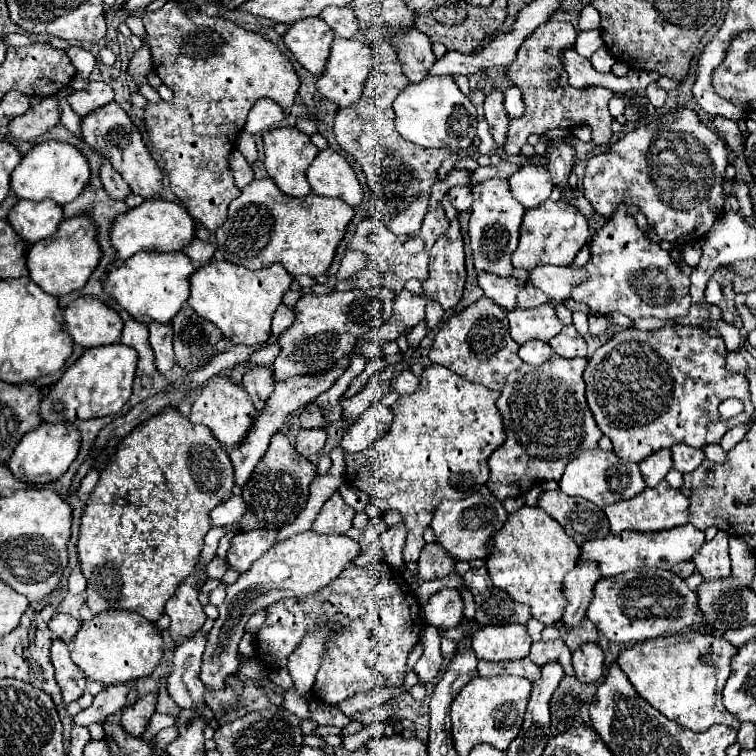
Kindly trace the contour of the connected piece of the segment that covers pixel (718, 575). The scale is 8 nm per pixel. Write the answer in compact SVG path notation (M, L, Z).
M718 531L712 541L706 541L698 553L694 553L696 571L704 581L726 579L730 575L730 557L728 557L728 533Z

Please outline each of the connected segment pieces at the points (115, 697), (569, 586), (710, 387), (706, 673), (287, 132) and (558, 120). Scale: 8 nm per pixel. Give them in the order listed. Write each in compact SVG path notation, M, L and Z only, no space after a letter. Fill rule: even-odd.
M106 685L94 697L94 703L74 717L74 723L90 725L102 721L104 717L114 715L116 711L122 711L126 705L126 693L128 693L128 685Z
M578 561L576 567L564 577L562 595L566 597L566 609L560 617L560 623L566 629L574 629L584 621L592 599L592 587L598 579L600 573L592 561Z
M664 325L656 331L640 331L634 327L618 331L610 341L606 341L588 361L584 371L586 381L586 401L596 419L600 431L610 437L614 453L620 459L642 461L658 449L672 447L676 443L686 443L690 447L702 449L708 443L720 443L722 435L738 423L746 423L754 407L750 403L748 381L744 375L730 373L724 367L726 345L720 335L710 335L700 327ZM724 399L740 399L744 411L734 419L724 421L718 413L718 405Z
M686 631L682 635L656 637L624 649L618 655L618 665L636 693L670 721L692 731L704 731L716 723L738 729L738 719L726 713L722 705L722 689L730 677L730 659L734 653L736 647L722 637Z
M282 127L282 129L272 129L262 135L264 139L264 167L268 175L274 179L278 189L290 197L304 197L312 193L308 181L306 181L306 169L318 155L318 149L312 145L310 137L298 131L296 127Z
M550 19L542 27L538 27L520 47L516 61L506 69L506 79L518 87L524 95L526 115L522 119L510 121L508 127L508 141L504 151L508 155L518 155L520 147L526 143L528 135L546 133L548 129L576 129L580 125L588 125L592 129L592 143L596 147L606 147L612 139L612 115L608 113L608 101L612 91L604 87L588 87L588 89L574 89L568 85L566 69L562 67L562 53L572 49L576 43L578 31L572 23L560 23Z

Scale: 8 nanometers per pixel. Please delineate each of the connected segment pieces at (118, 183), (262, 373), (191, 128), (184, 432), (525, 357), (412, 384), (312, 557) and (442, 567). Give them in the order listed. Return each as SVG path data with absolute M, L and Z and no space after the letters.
M106 159L100 165L100 181L102 181L106 193L110 197L114 197L114 199L124 199L126 195L130 195L128 183L120 177L120 173L114 171L114 167L110 165L110 161L106 161Z
M252 365L246 369L242 377L242 385L248 391L254 407L260 411L266 403L266 399L274 391L274 381L272 381L272 371L266 365Z
M166 1L160 9L152 13L144 13L142 21L148 35L148 47L152 51L154 71L164 81L164 85L168 85L174 91L172 101L147 103L144 119L146 119L148 135L166 163L166 171L174 195L182 199L188 213L196 221L200 221L206 229L216 231L226 221L226 211L230 201L240 195L240 189L234 185L232 169L228 167L226 155L234 147L238 133L244 127L248 111L252 109L254 101L260 97L270 97L280 107L292 105L300 85L298 75L294 73L284 53L276 47L276 43L262 37L260 33L246 31L228 19L210 17L204 11L184 9L176 1Z
M164 407L126 435L100 471L100 479L86 501L76 543L80 569L88 581L86 603L92 613L132 609L148 621L156 621L178 583L190 575L200 557L204 535L210 531L208 513L232 495L232 487L234 471L226 449L218 445L210 429L192 425L174 407Z
M526 341L526 345L520 345L518 355L520 355L520 359L522 359L524 363L542 365L544 361L550 359L552 349L550 349L548 343L542 343L542 341Z
M406 369L406 371L402 371L400 373L400 377L394 381L394 389L400 393L400 395L404 395L404 393L414 393L416 389L418 389L418 377L410 371L410 369Z
M304 531L268 549L260 559L252 563L246 573L240 573L234 585L226 587L226 599L218 607L218 619L208 631L206 651L202 655L200 667L200 681L206 687L218 691L224 687L224 677L238 669L238 643L244 635L244 625L254 611L266 609L280 599L316 593L318 589L334 581L358 555L360 545L348 535L318 535L314 531Z
M428 543L422 549L422 555L418 559L418 575L422 581L436 581L444 579L452 573L452 565L456 561L450 559L450 555L438 547L438 543Z

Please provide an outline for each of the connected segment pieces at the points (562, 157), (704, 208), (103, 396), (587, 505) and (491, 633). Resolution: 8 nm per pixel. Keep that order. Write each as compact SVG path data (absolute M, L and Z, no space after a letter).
M560 143L550 147L550 157L548 157L548 171L554 177L554 185L560 189L568 187L568 175L572 173L576 149L568 143Z
M678 107L670 113L664 113L654 127L638 127L634 131L628 131L610 149L592 155L586 163L584 195L592 203L594 211L602 217L608 217L620 201L628 205L638 205L648 221L654 223L656 233L662 241L686 245L692 241L700 241L708 233L716 217L722 213L722 179L726 165L728 151L724 141L700 121L696 111Z
M122 343L86 349L82 357L76 359L54 385L50 385L48 395L40 403L40 417L44 419L44 423L58 425L58 423L74 423L78 419L92 419L92 417L118 413L122 405L130 399L136 361L138 361L136 351Z
M560 489L542 491L538 507L554 517L578 545L584 545L590 539L602 539L610 531L608 519L600 507L586 499L570 497Z
M488 625L480 627L472 637L472 649L484 661L524 659L530 651L532 639L524 625Z

